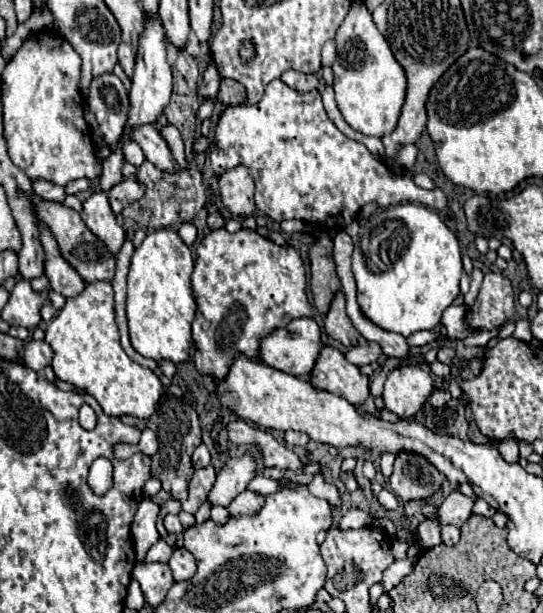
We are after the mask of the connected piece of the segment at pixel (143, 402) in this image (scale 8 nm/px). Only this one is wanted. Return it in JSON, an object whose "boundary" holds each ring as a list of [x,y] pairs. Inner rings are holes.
{"boundary":[[[88,283],[78,297],[66,299],[64,309],[46,329],[46,341],[54,349],[52,369],[60,381],[90,393],[106,415],[150,417],[162,395],[162,383],[154,371],[134,363],[120,347],[114,321],[114,291],[110,283]]]}

